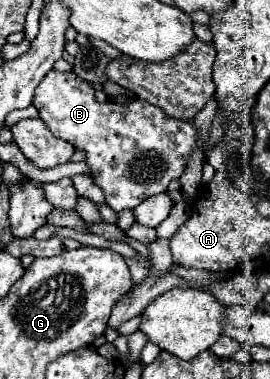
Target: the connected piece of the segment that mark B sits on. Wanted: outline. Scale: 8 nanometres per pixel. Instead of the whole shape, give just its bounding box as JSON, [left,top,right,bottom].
[33,70,199,214]

